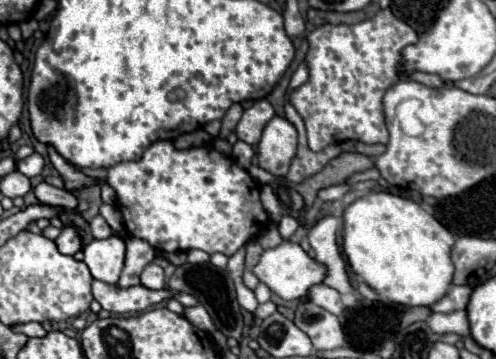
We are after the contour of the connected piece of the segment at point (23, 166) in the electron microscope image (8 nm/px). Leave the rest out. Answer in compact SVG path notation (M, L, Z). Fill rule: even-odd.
M34 152L31 156L25 158L25 160L19 161L17 169L28 178L33 178L41 174L44 166L45 161L43 157Z

